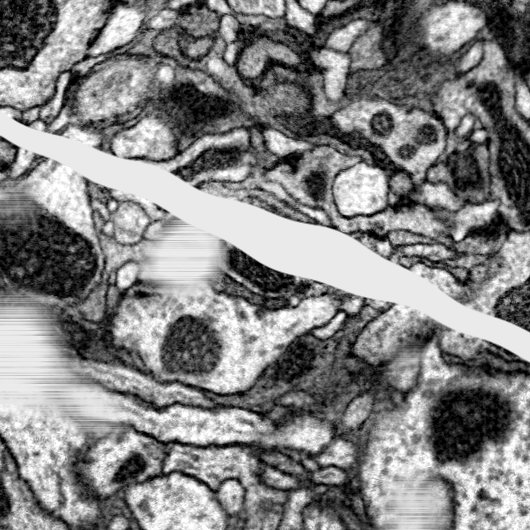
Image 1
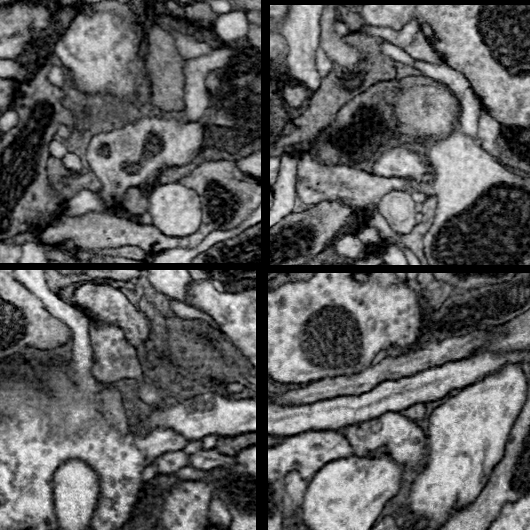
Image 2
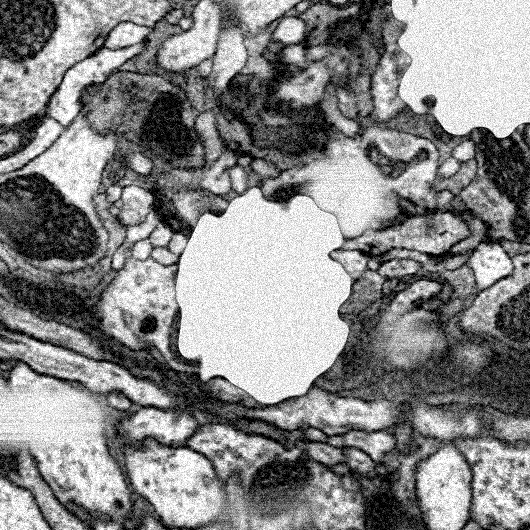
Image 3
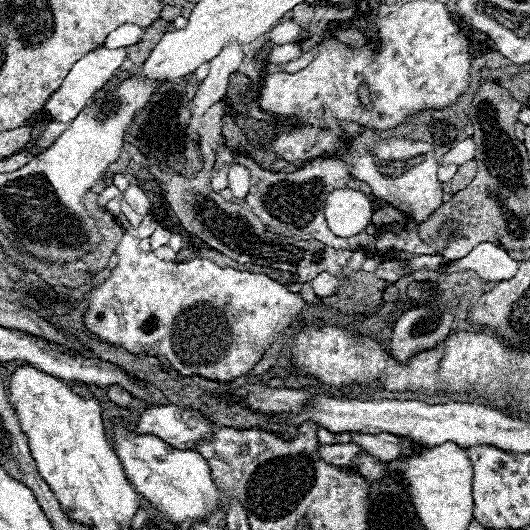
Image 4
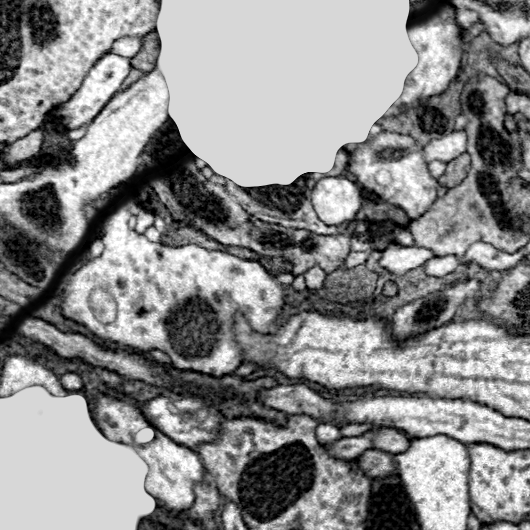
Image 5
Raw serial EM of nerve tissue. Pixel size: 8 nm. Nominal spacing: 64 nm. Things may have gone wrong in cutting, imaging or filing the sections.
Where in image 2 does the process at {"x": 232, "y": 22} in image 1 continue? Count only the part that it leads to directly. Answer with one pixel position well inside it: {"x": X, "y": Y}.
{"x": 323, "y": 64}

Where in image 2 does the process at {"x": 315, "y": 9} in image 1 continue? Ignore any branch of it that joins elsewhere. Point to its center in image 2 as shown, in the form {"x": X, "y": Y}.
{"x": 220, "y": 6}

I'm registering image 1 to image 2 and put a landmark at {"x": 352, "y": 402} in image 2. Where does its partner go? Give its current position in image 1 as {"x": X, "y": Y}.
{"x": 170, "y": 415}

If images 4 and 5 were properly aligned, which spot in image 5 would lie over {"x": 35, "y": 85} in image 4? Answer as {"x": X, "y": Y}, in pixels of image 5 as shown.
{"x": 42, "y": 94}

